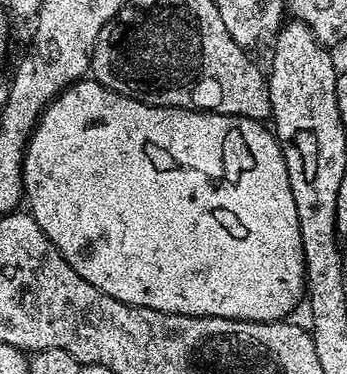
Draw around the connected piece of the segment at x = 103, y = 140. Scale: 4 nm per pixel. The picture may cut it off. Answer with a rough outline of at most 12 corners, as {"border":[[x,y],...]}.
{"border":[[79,80],[22,160],[100,292],[281,322],[307,289],[261,121]]}

